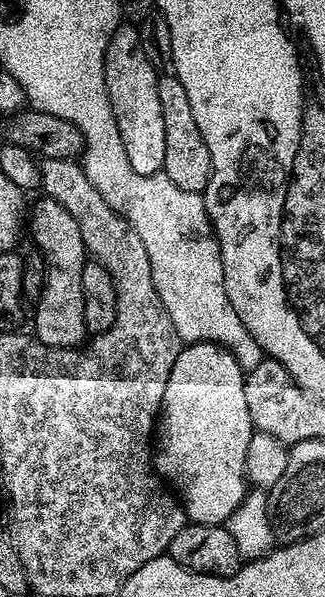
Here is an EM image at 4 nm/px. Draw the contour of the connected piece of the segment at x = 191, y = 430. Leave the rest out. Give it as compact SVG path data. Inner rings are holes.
M208 341L184 344L177 355L177 363L173 363L173 371L169 371L163 408L157 418L153 469L164 482L173 486L174 492L181 498L188 522L222 525L233 511L237 511L237 507L241 507L249 492L245 455L249 451L252 432L249 407L245 403L245 370L239 366L237 359L224 346Z

